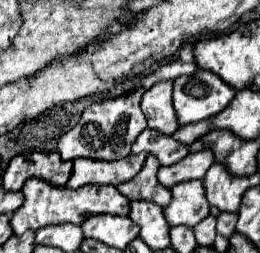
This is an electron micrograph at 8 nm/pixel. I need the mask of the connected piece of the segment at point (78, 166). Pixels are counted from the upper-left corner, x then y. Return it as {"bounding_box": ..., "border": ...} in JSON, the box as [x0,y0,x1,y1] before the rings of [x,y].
{"bounding_box":[68,154,148,188],"border":[[[130,154],[124,160],[102,162],[92,158],[76,158],[74,170],[68,180],[68,188],[80,188],[90,182],[128,182],[132,180],[144,166],[148,154]]]}

